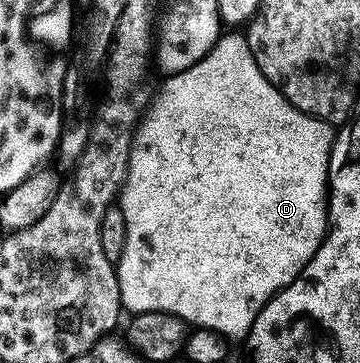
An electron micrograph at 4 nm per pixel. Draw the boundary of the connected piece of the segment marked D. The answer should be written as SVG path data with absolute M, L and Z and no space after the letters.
M236 33L230 34L234 35L223 34L214 42L214 48L207 52L206 55L197 59L196 62L194 62L191 67L187 67L185 71L173 72L173 74L169 76L170 80L168 80L163 87L161 84L160 90L157 92L150 110L146 112L142 122L138 124L138 130L134 132L134 141L130 145L130 164L128 165L126 182L122 184L120 192L120 206L124 213L124 221L128 221L128 241L124 245L124 253L116 265L116 270L118 273L120 293L122 294L122 306L127 312L159 311L165 315L175 315L177 319L182 320L183 323L189 325L191 328L213 332L219 337L225 337L225 335L227 335L230 339L242 341L245 340L246 334L250 332L250 326L254 324L256 317L264 309L264 305L276 292L282 291L292 280L298 278L298 274L308 265L308 261L312 261L312 257L318 252L318 247L322 243L322 238L326 236L328 230L330 151L334 148L336 131L331 124L324 122L322 119L317 119L308 113L304 113L300 109L296 109L296 105L292 105L284 98L284 96L270 84L268 77L264 77L264 73L260 73L260 65L256 65L254 50L250 48L247 38L245 36L238 37Z

